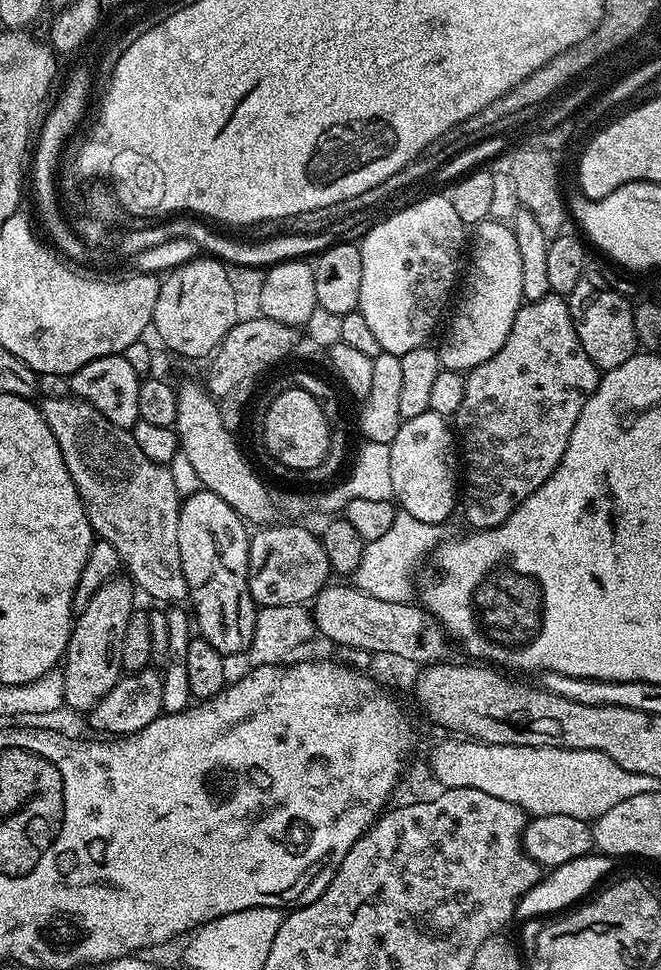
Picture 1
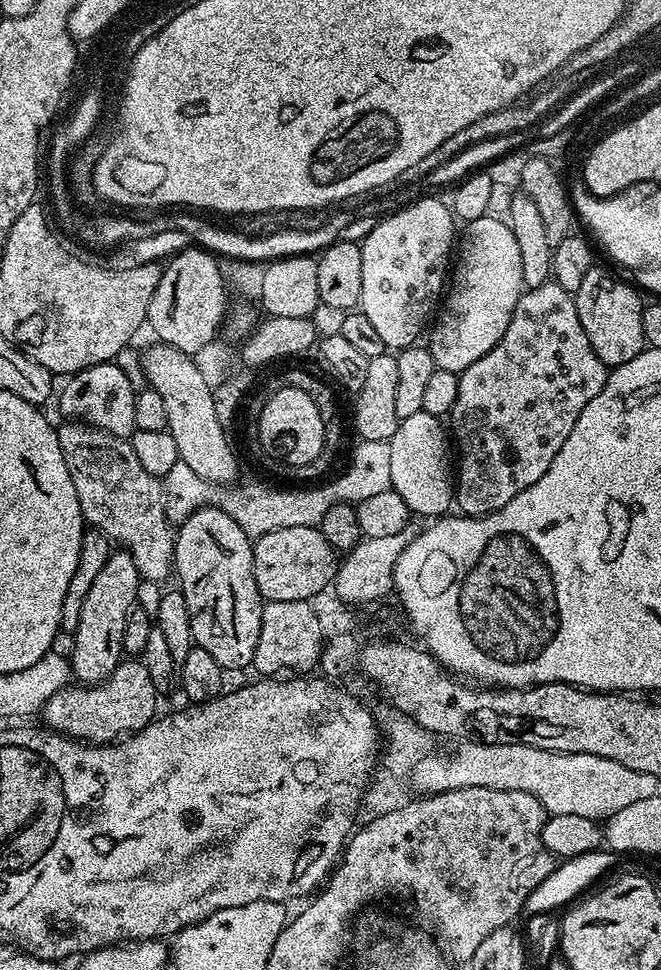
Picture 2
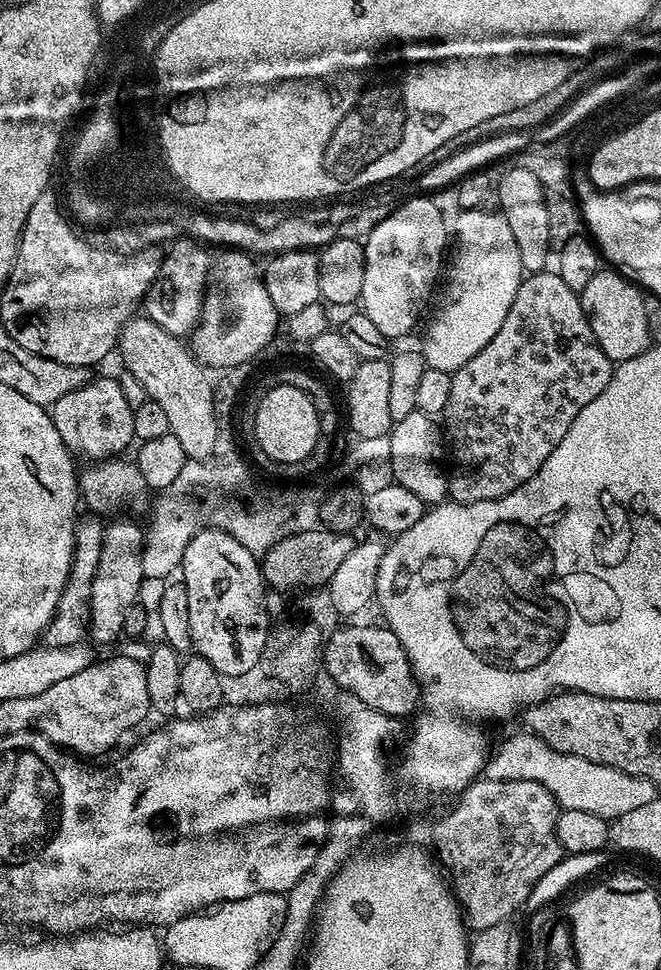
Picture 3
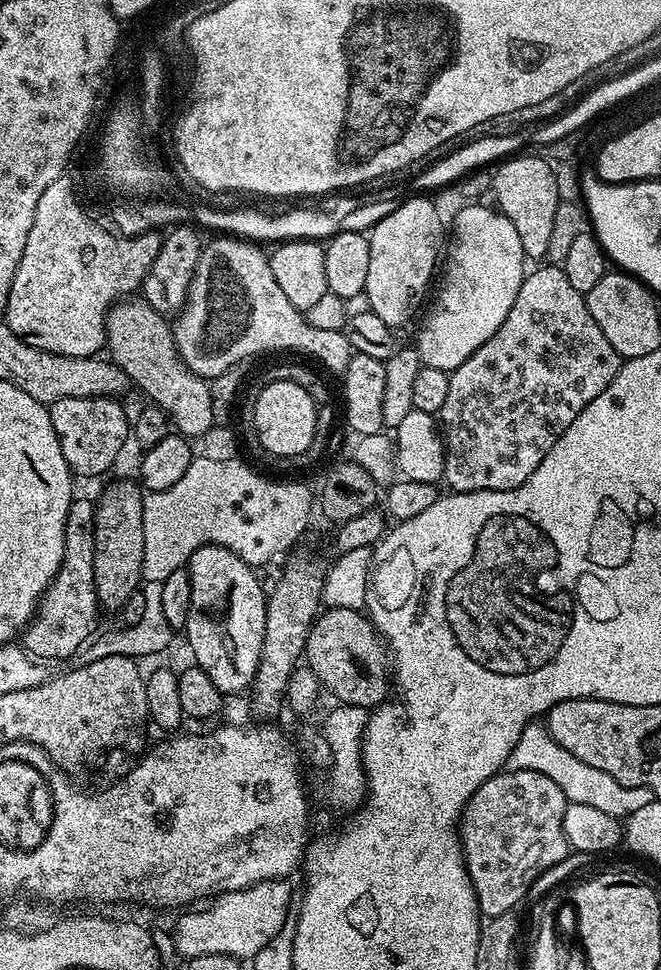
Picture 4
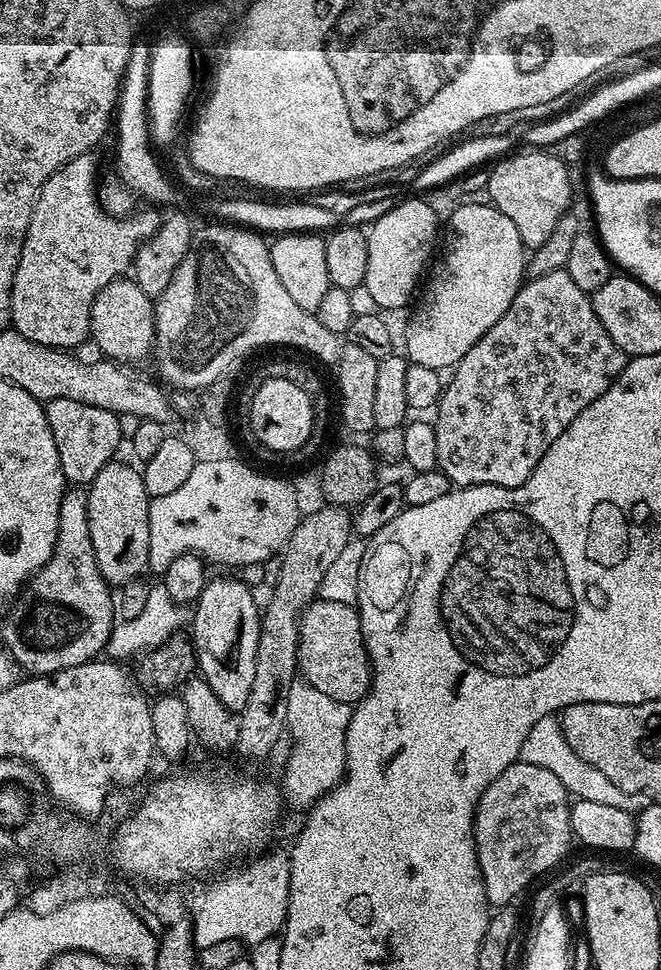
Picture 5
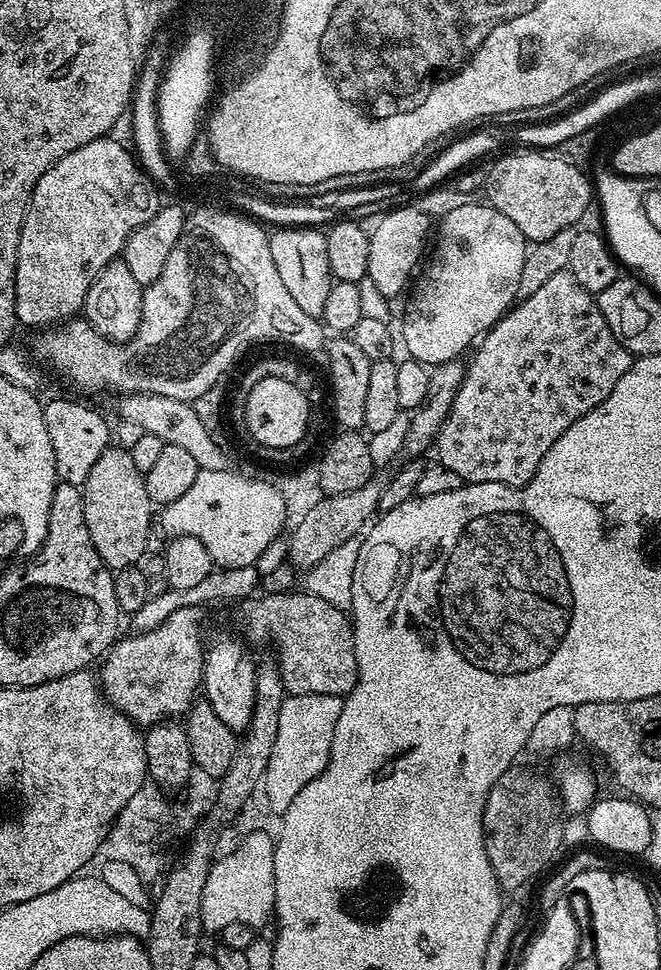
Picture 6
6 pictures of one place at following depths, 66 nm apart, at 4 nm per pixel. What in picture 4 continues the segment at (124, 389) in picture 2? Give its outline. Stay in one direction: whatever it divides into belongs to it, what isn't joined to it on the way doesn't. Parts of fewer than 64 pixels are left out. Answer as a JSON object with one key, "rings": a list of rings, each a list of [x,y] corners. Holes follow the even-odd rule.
{"rings":[[[91,396],[90,398],[58,398],[47,405],[58,446],[62,446],[62,458],[66,458],[73,477],[100,476],[112,468],[112,463],[120,456],[124,443],[130,440],[130,416],[124,413],[119,399],[110,396]]]}

